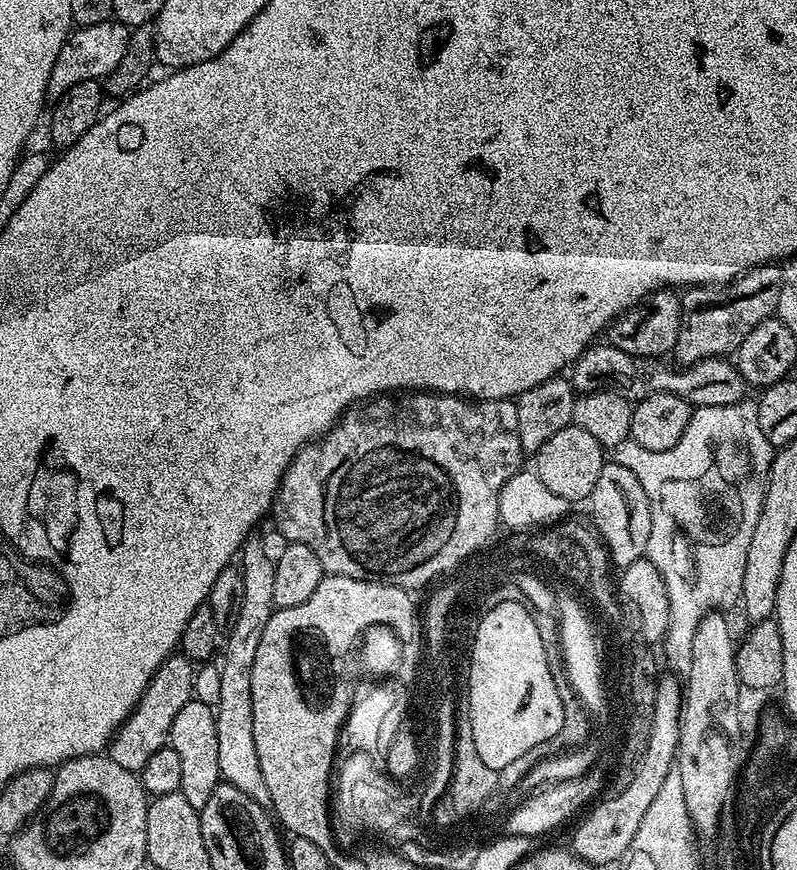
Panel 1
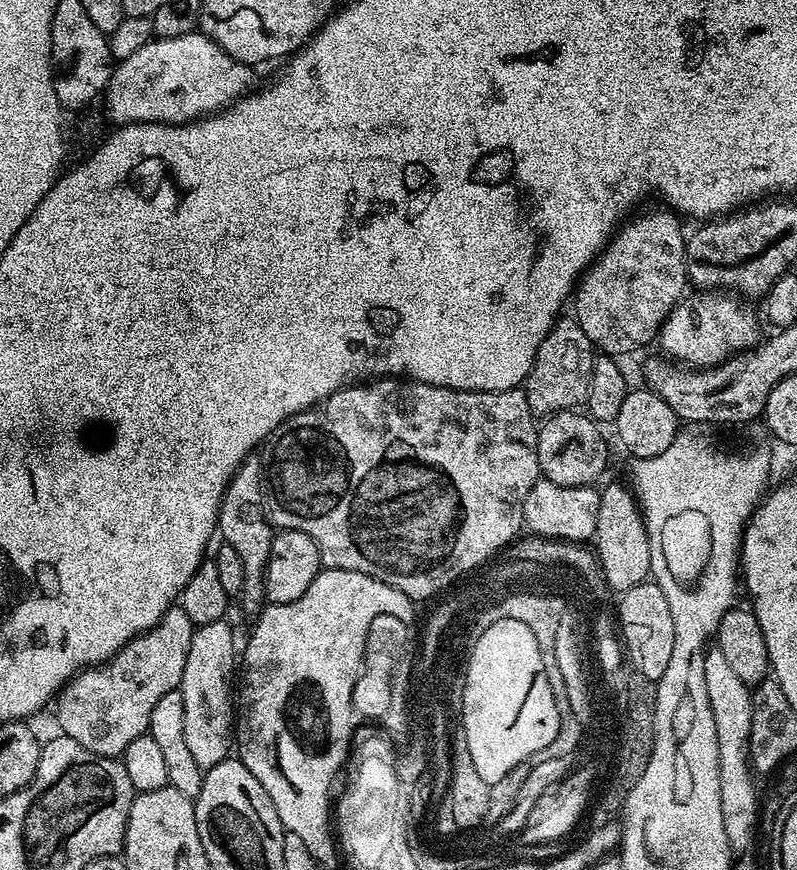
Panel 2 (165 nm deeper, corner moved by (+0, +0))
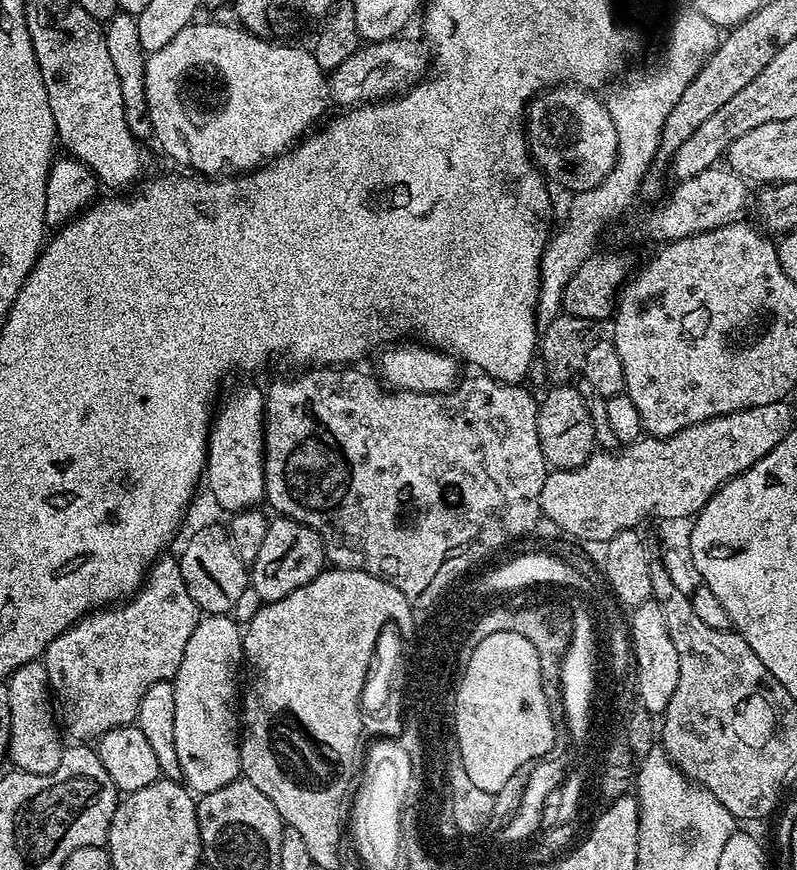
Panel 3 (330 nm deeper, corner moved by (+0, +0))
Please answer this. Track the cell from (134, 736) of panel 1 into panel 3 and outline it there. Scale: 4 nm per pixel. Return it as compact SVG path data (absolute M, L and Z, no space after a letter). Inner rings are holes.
M161 558L149 568L148 575L145 576L144 583L140 586L140 591L131 598L125 599L115 606L105 606L95 612L89 612L79 622L68 627L65 632L58 634L58 638L54 638L54 642L48 644L42 661L46 668L46 673L49 674L49 686L55 705L55 713L63 731L68 736L70 734L76 739L73 741L96 742L110 730L135 725L138 706L142 706L142 694L146 694L146 690L150 690L150 686L154 686L154 682L162 682L163 680L175 681L178 674L178 666L182 666L182 654L186 654L186 642L190 642L190 634L194 634L194 626L198 626L201 615L199 606L195 604L193 598L190 598L190 594L187 593L186 585L182 580L179 559L172 558L172 560L167 560L167 558Z

